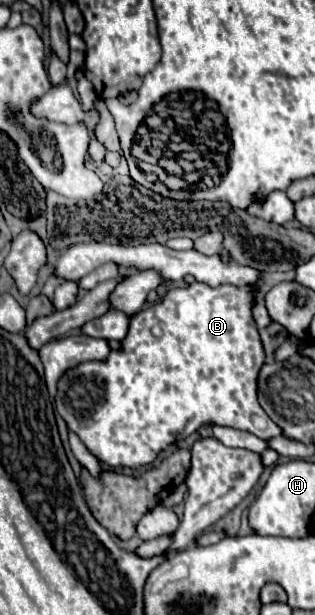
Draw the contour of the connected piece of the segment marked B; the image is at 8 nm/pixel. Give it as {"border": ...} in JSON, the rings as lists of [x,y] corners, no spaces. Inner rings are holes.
{"border":[[[196,281],[184,289],[170,289],[162,301],[136,313],[130,319],[122,351],[112,351],[108,361],[86,361],[66,371],[58,383],[56,409],[96,459],[112,469],[136,469],[150,465],[170,443],[188,437],[204,423],[250,431],[260,439],[282,435],[256,397],[256,379],[262,365],[264,349],[252,321],[252,289],[208,287]]]}

